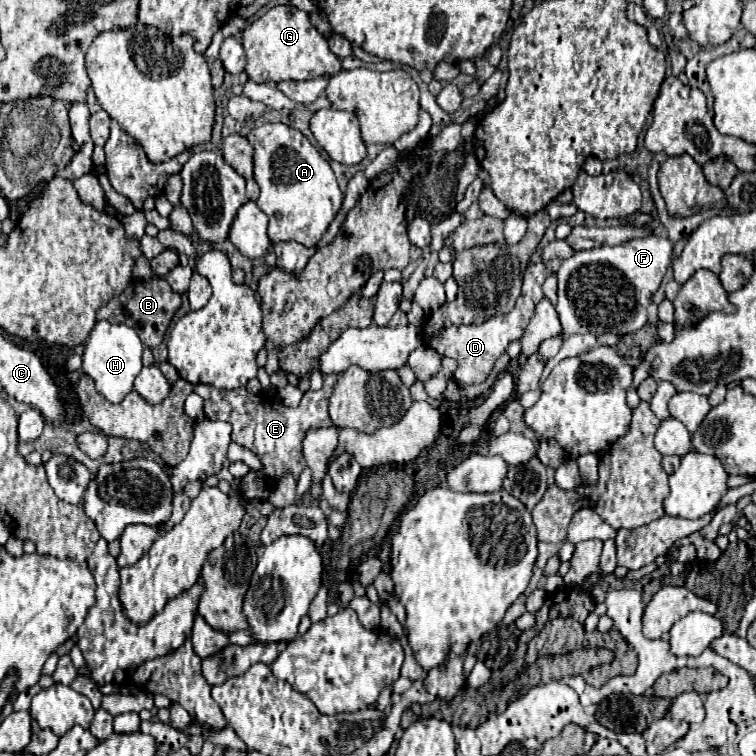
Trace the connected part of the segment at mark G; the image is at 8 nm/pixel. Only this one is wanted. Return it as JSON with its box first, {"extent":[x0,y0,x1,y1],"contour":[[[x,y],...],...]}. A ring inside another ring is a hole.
{"extent":[242,4,342,84],"contour":[[[288,4],[274,6],[252,20],[252,24],[242,32],[242,46],[248,56],[246,74],[260,84],[334,76],[342,70],[340,58],[330,52],[326,38],[310,24],[308,14]]]}

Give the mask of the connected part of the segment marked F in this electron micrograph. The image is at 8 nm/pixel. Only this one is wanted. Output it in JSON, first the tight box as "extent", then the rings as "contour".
{"extent":[538,236,672,360],"contour":[[[664,236],[632,238],[618,246],[604,246],[592,250],[580,250],[574,256],[562,260],[558,268],[558,304],[562,332],[550,340],[544,340],[538,354],[548,360],[556,356],[562,342],[572,334],[628,334],[640,330],[648,318],[646,308],[652,302],[652,294],[658,290],[662,276],[672,262],[672,240]]]}

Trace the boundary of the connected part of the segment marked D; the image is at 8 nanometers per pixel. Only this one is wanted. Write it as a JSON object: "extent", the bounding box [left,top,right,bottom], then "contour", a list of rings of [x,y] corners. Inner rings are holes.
{"extent":[427,264,548,384],"contour":[[[530,264],[524,272],[524,280],[522,280],[522,294],[520,298],[516,300],[516,306],[504,314],[504,316],[494,316],[490,320],[486,320],[484,324],[476,326],[476,324],[470,324],[470,326],[448,326],[440,332],[436,332],[434,337],[427,339],[427,344],[438,354],[442,356],[452,356],[458,360],[458,370],[456,370],[456,380],[460,384],[480,384],[486,380],[488,372],[494,368],[494,362],[496,358],[506,350],[506,346],[512,342],[512,340],[520,340],[524,330],[526,330],[526,324],[528,320],[532,318],[534,314],[534,306],[542,300],[542,282],[546,280],[548,276],[548,270],[544,268],[544,264]]]}

